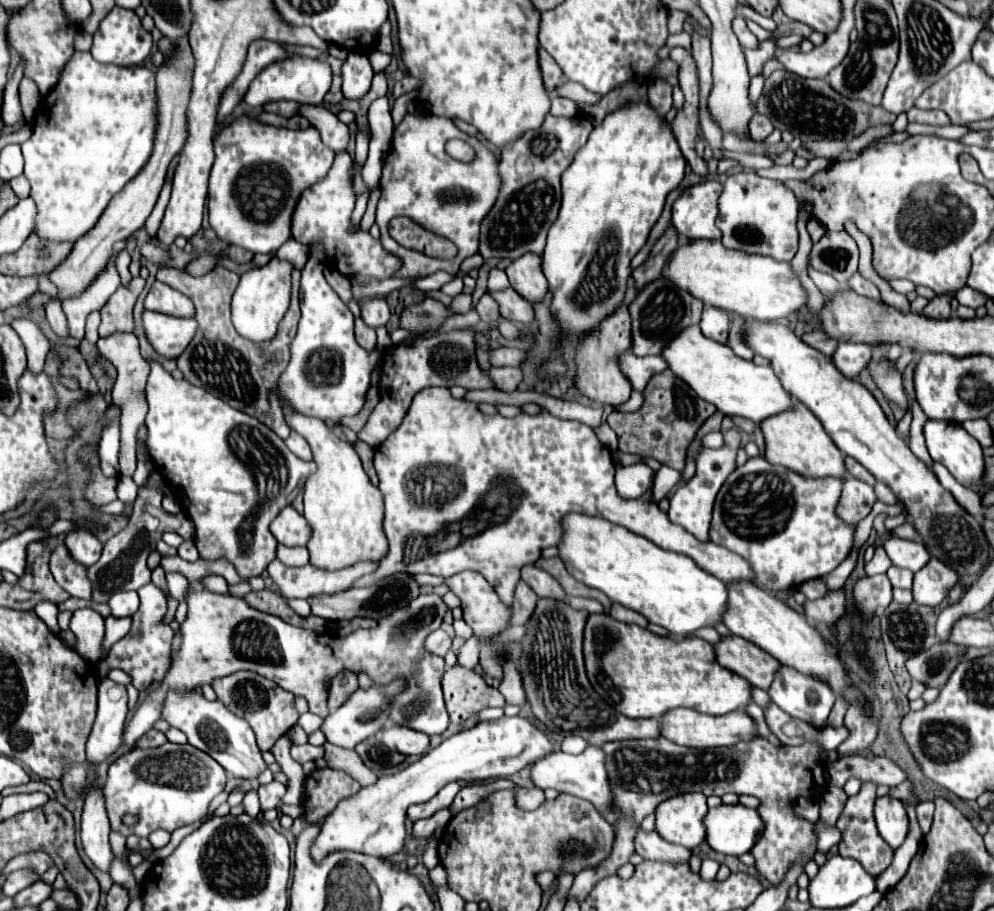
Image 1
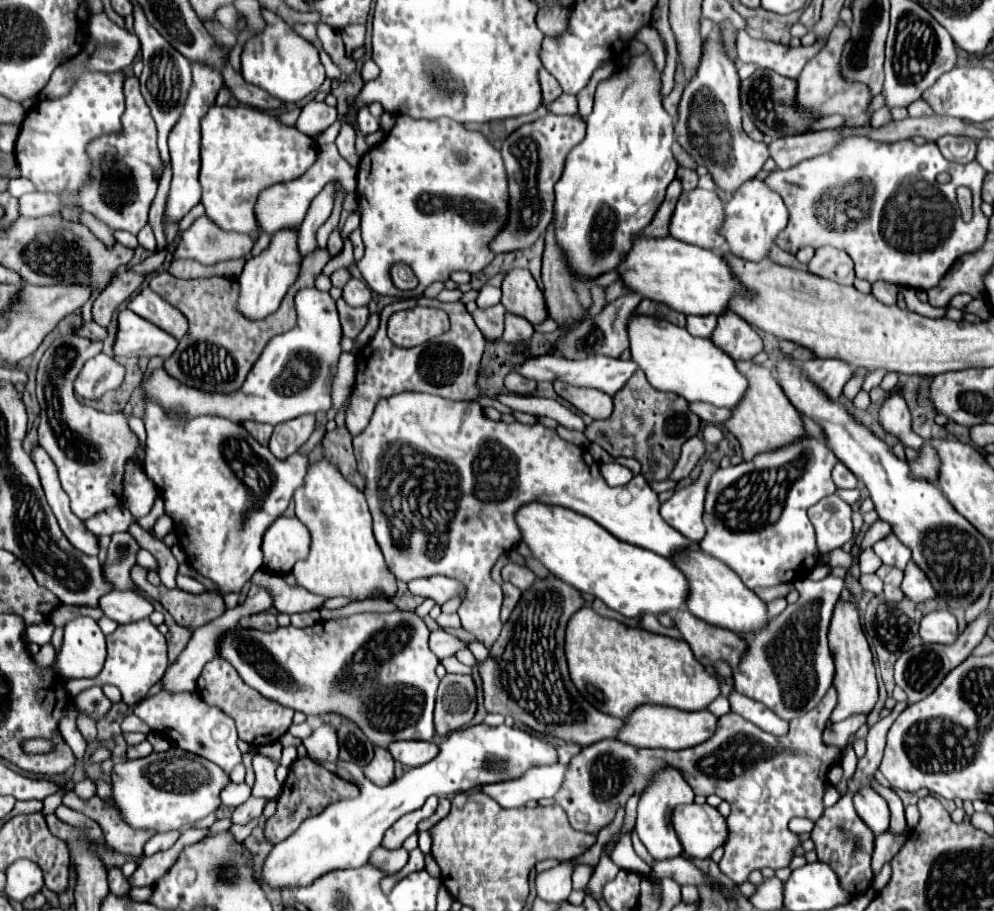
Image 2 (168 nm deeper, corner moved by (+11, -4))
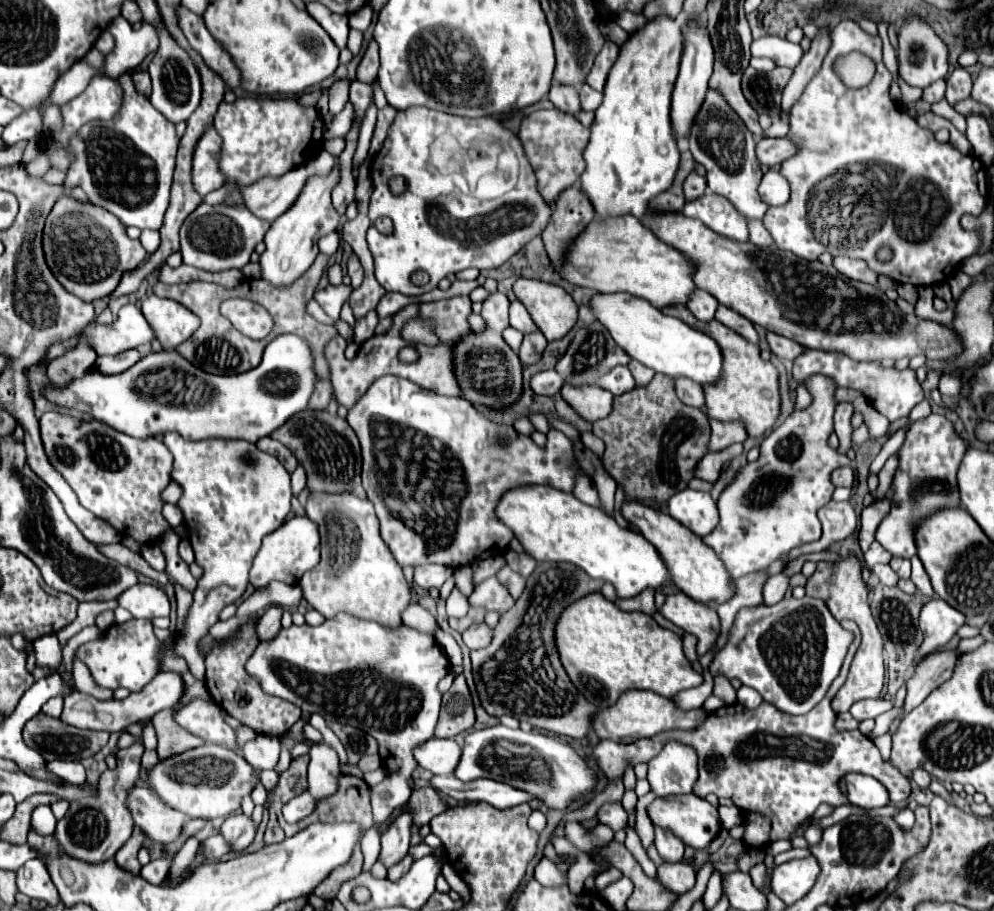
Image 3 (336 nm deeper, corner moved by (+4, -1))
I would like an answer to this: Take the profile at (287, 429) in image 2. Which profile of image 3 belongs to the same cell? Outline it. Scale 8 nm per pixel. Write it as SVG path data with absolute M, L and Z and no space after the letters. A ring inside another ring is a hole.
M318 379L318 385L316 385L316 391L308 403L308 409L310 411L324 411L330 403L330 393L332 393L332 383Z

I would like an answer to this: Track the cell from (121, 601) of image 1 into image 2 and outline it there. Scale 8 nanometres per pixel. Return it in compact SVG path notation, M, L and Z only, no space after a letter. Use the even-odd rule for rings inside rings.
M113 590L101 598L99 608L119 624L143 620L153 612L153 604L135 590Z

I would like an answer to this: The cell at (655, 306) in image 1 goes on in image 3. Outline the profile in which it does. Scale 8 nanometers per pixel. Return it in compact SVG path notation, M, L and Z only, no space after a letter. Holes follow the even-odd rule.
M668 307L668 315L680 317L686 323L694 325L696 329L710 335L722 349L724 355L724 375L722 381L716 385L706 385L706 413L712 419L718 419L722 423L728 421L740 421L748 433L748 437L762 437L768 429L776 425L776 419L780 417L780 385L778 385L778 369L760 357L760 349L734 331L730 331L726 325L718 323L716 319L710 323L700 323L690 315L686 307ZM698 323L698 325L696 325Z

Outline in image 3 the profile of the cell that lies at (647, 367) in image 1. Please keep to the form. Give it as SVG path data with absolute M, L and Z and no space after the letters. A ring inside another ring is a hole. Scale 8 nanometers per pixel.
M614 367L610 369L606 375L602 375L602 379L598 379L598 387L610 391L612 395L622 395L630 389L634 389L634 377L630 373L628 367Z

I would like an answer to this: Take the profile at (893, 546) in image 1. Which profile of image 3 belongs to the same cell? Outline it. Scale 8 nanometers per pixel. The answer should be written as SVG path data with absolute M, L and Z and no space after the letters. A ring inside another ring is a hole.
M928 415L926 419L920 419L910 425L906 433L906 441L900 455L900 465L894 473L894 499L896 507L890 509L890 513L884 517L876 531L876 541L892 553L892 557L904 557L912 559L916 555L914 545L914 523L918 523L918 517L932 513L936 507L944 505L960 505L958 495L958 483L956 483L956 471L964 457L964 443L956 435L952 423L942 415Z

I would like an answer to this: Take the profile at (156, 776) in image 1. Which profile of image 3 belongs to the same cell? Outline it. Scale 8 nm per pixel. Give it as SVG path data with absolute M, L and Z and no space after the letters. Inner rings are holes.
M206 743L180 755L172 755L170 759L160 761L146 773L150 789L168 807L184 811L184 815L192 819L228 817L230 813L240 809L240 799L248 795L256 783L252 767L244 761L242 755L214 743Z

